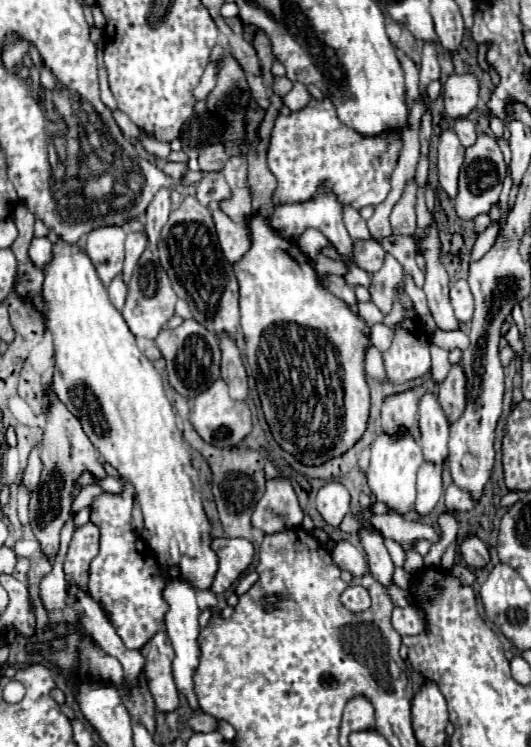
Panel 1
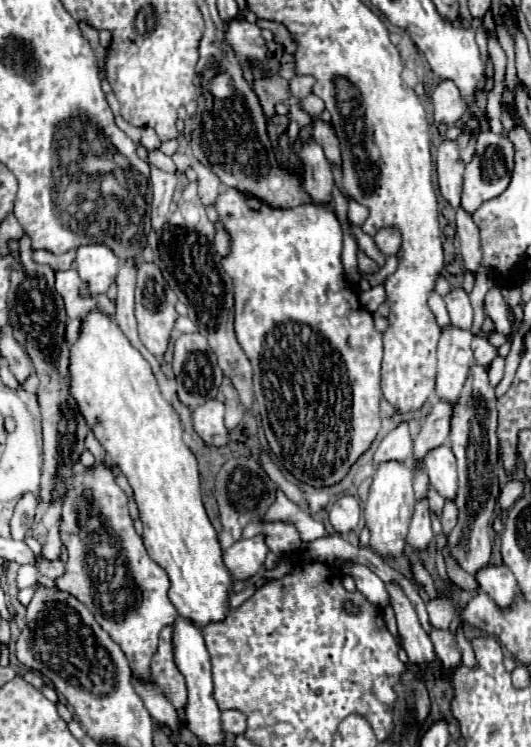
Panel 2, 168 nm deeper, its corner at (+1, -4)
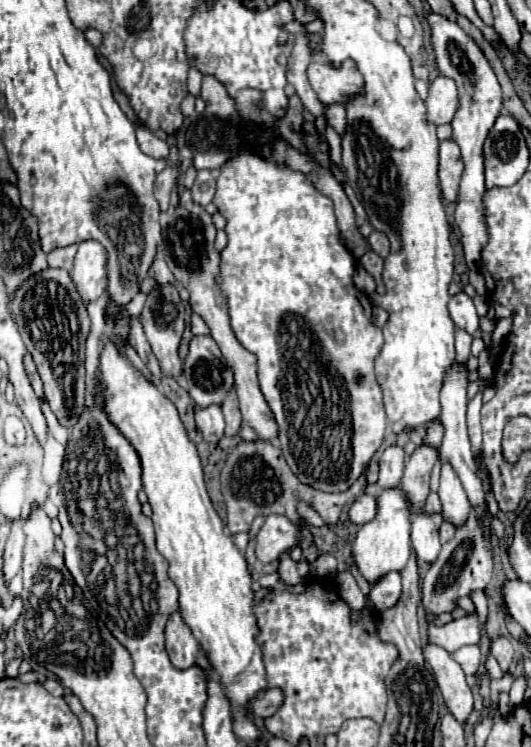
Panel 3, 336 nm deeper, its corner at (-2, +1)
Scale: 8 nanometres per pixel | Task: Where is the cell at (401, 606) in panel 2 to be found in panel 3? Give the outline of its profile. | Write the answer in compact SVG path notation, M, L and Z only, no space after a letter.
M426 644L424 658L434 672L434 678L438 682L448 710L454 714L458 722L466 724L468 716L474 710L474 696L466 684L464 670L458 662L452 660L452 656L444 648L434 644Z

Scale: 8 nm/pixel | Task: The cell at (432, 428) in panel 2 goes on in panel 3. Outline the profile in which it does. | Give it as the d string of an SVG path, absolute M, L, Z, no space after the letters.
M422 444L414 450L414 454L406 462L406 470L402 476L400 490L410 498L410 512L422 514L422 508L426 504L426 498L430 494L428 482L430 482L430 470L438 458L438 450Z

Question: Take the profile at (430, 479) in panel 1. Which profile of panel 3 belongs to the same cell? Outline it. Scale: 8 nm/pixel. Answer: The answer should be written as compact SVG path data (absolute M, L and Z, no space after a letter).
M428 514L414 516L412 520L412 546L420 560L432 564L436 562L440 554L440 540L438 540L438 528L430 520Z

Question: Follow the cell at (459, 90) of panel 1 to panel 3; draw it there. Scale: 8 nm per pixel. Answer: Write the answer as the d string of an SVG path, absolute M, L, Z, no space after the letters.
M438 76L428 88L426 118L436 126L448 124L448 122L452 122L456 110L458 110L458 88L456 88L456 84L446 76Z

